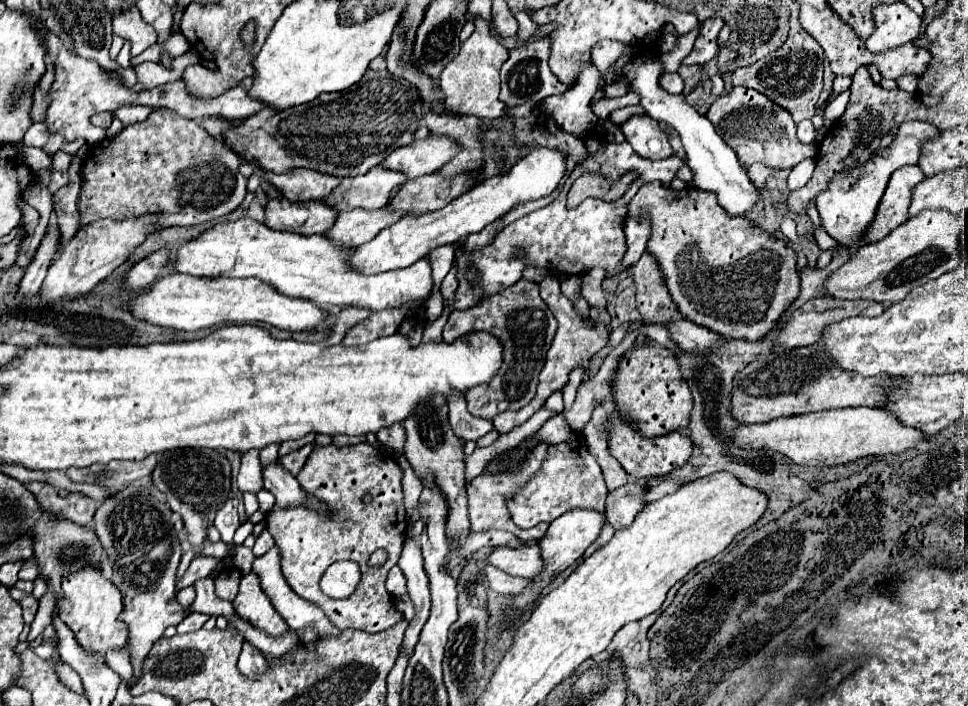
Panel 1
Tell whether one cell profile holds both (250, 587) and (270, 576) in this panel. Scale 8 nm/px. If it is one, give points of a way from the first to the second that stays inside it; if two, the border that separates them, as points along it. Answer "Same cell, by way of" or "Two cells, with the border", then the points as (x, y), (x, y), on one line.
Two cells, with the border (253, 570), (260, 577), (263, 591), (266, 591), (267, 595), (270, 596), (273, 607), (278, 609), (278, 612), (285, 618), (290, 630)

